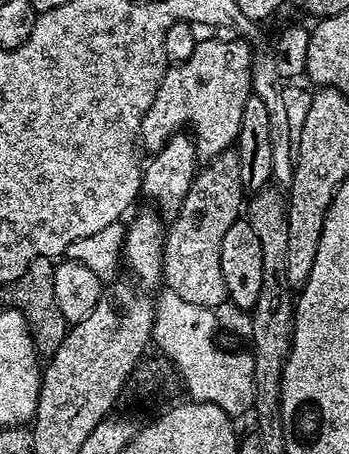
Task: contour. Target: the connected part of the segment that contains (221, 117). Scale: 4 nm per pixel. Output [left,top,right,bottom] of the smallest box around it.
[139,36,253,159]

